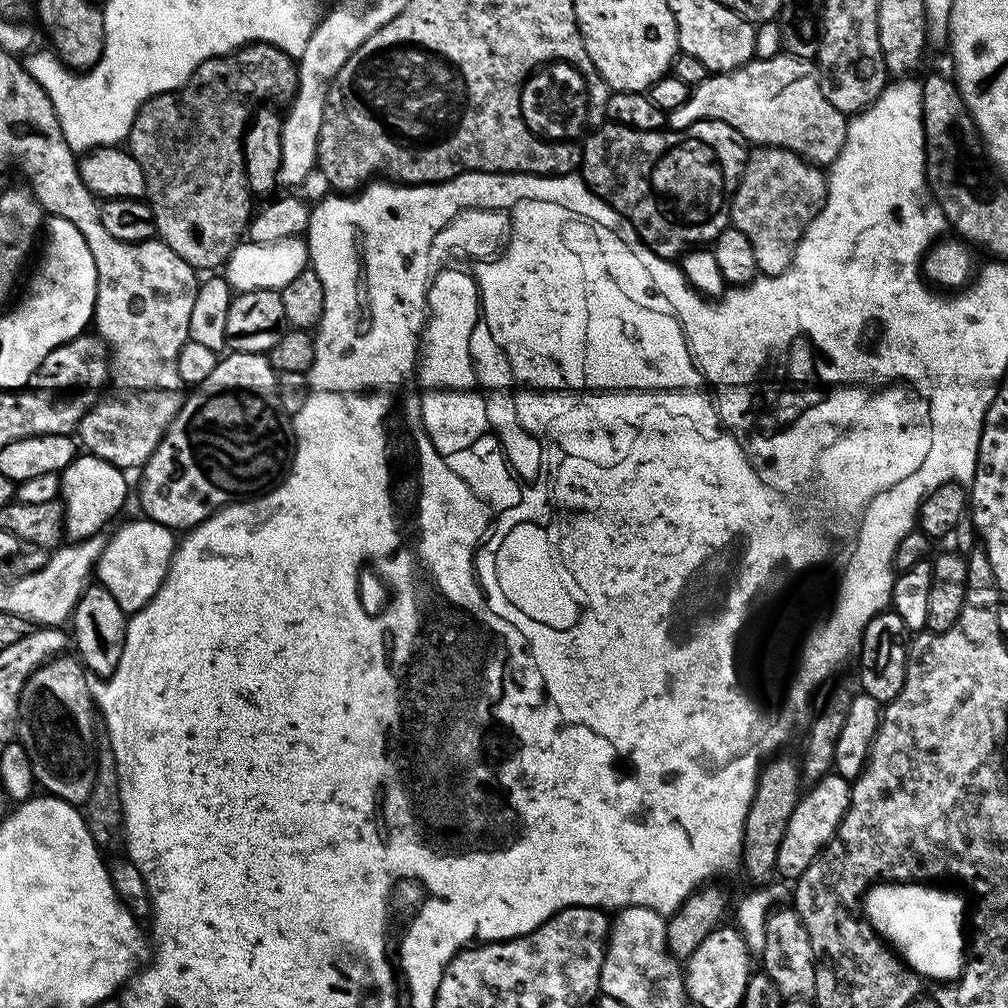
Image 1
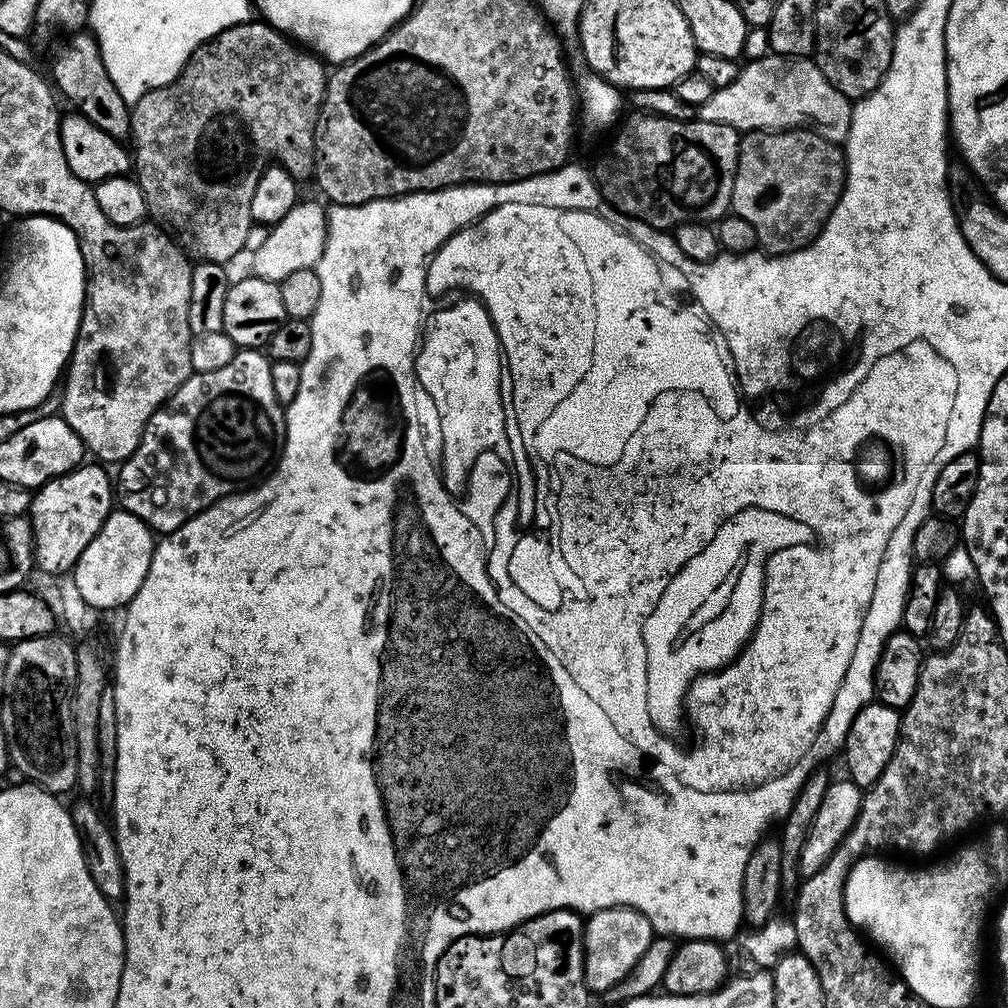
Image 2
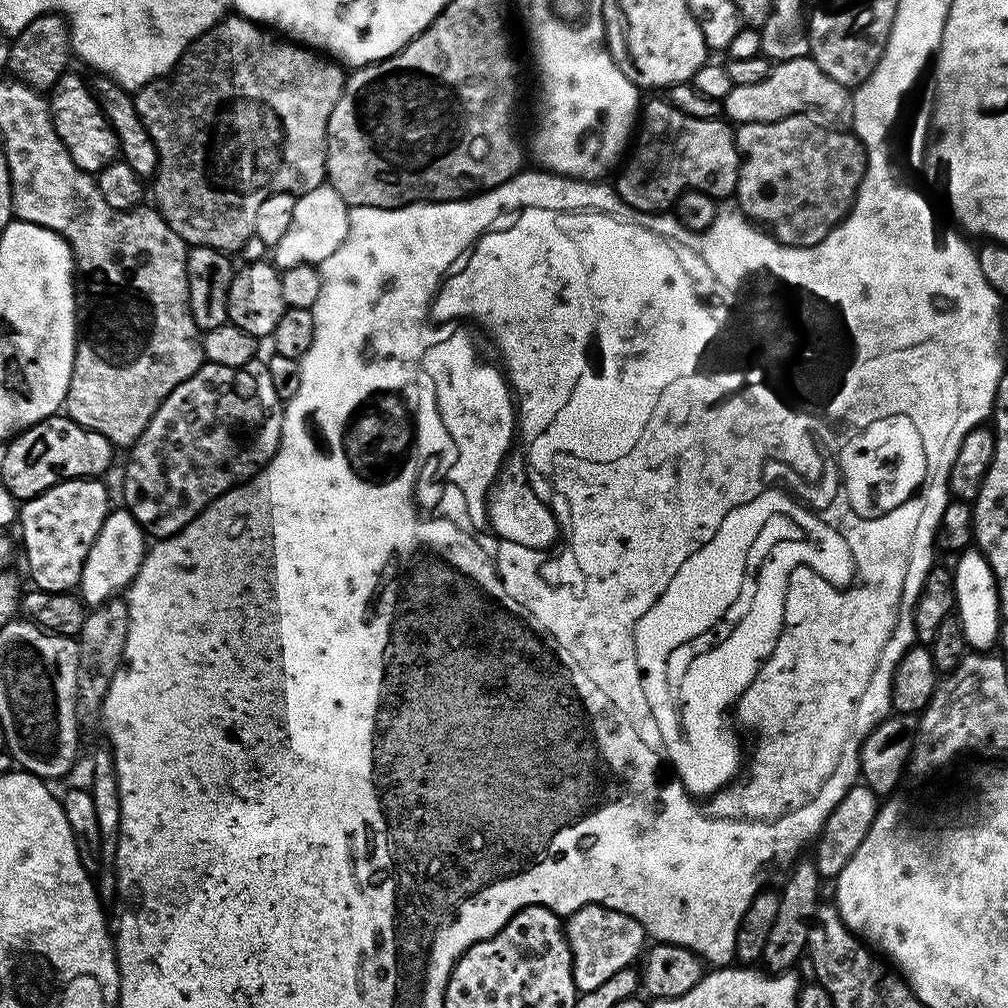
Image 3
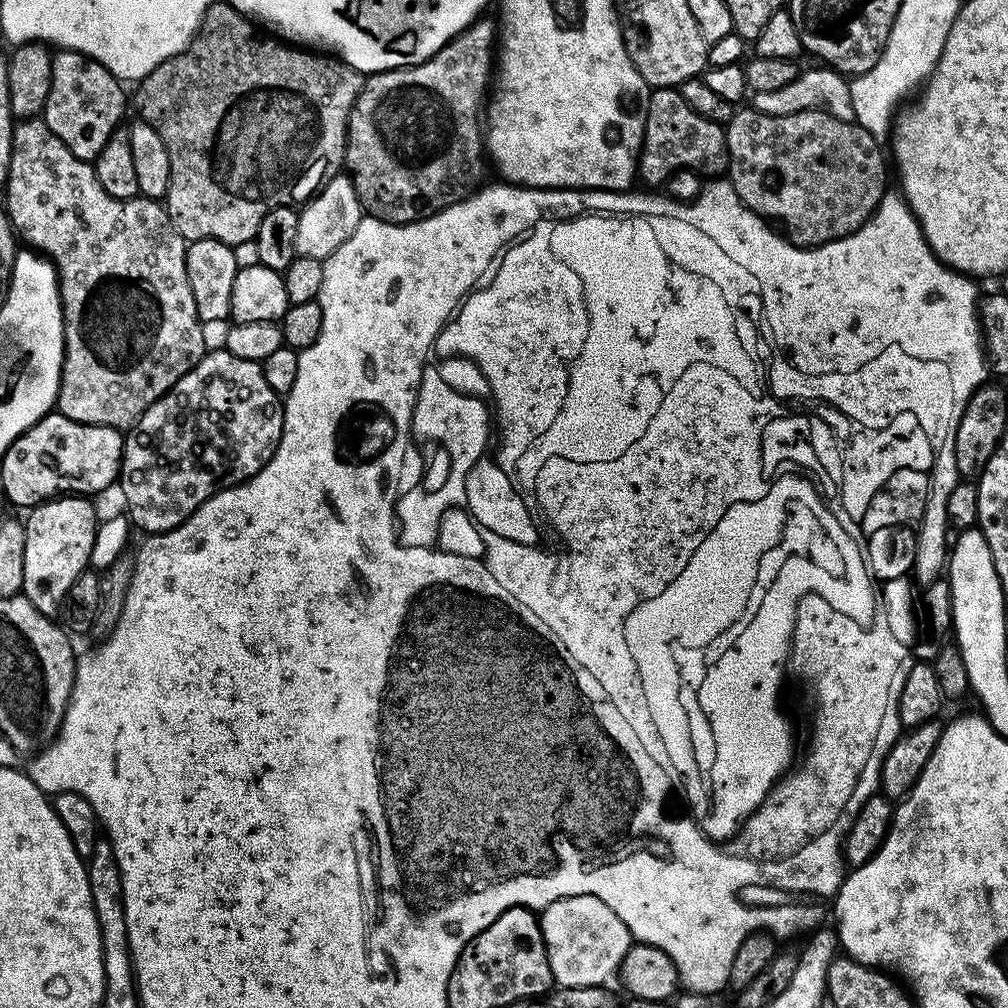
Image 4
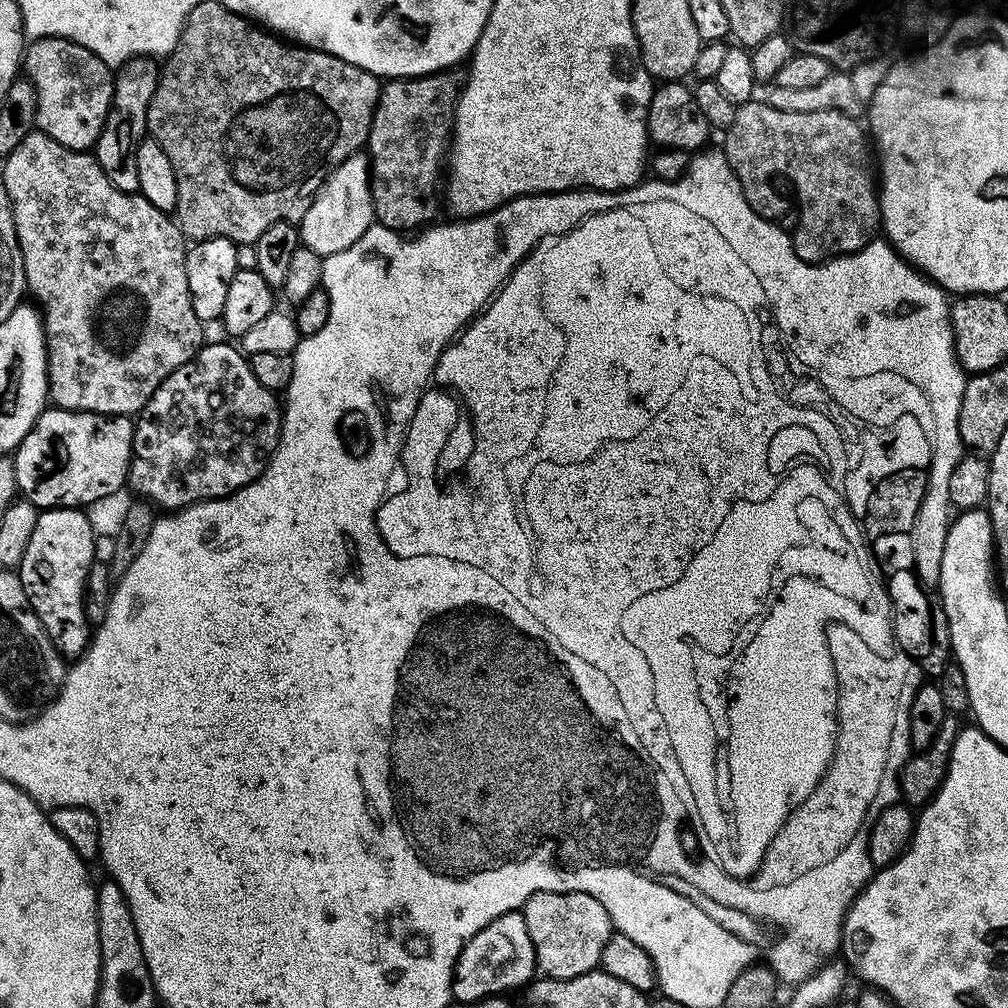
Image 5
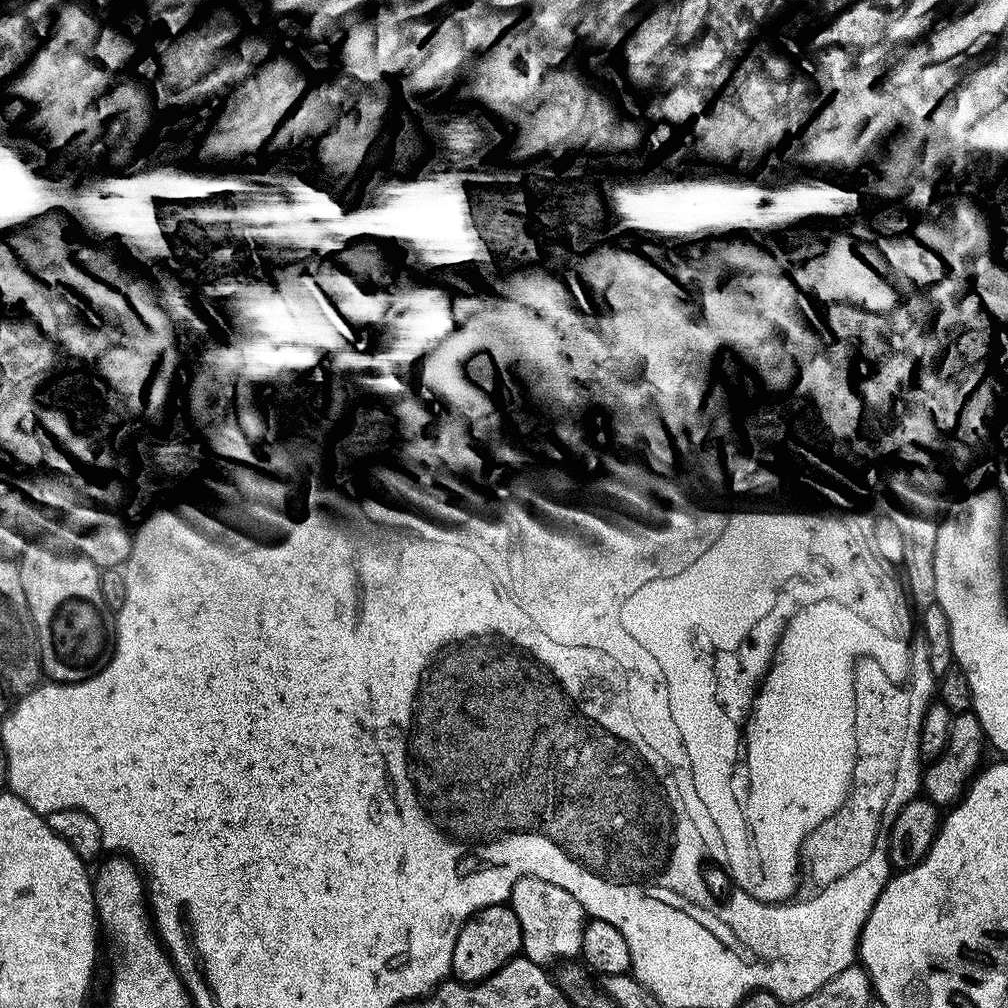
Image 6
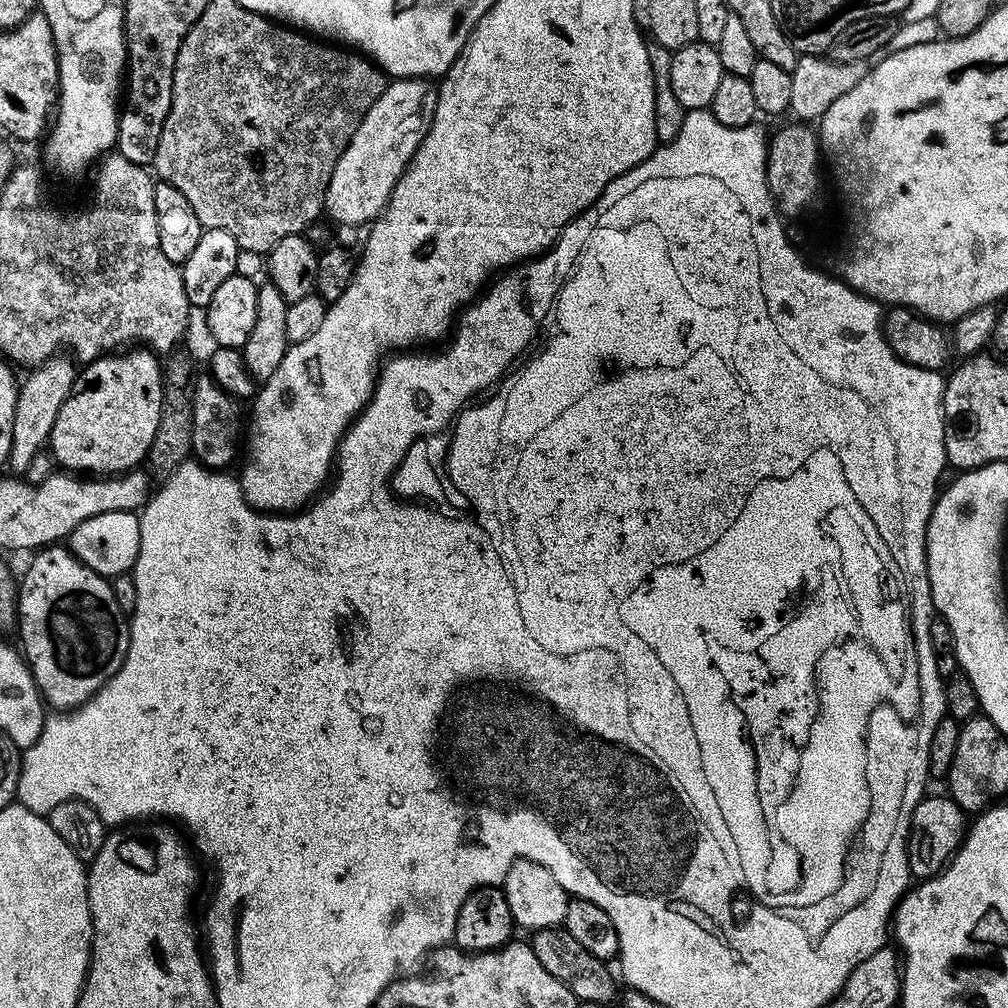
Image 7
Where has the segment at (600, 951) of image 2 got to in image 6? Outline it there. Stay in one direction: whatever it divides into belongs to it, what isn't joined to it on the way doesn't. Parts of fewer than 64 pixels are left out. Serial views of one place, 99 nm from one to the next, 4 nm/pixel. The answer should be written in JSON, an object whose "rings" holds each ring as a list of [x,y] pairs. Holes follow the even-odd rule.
{"rings":[[[527,876],[514,882],[510,907],[522,926],[522,952],[529,960],[549,966],[555,960],[564,960],[567,956],[580,956],[586,913],[574,894],[566,894],[566,890],[562,890],[562,886],[554,886],[554,882]]]}

